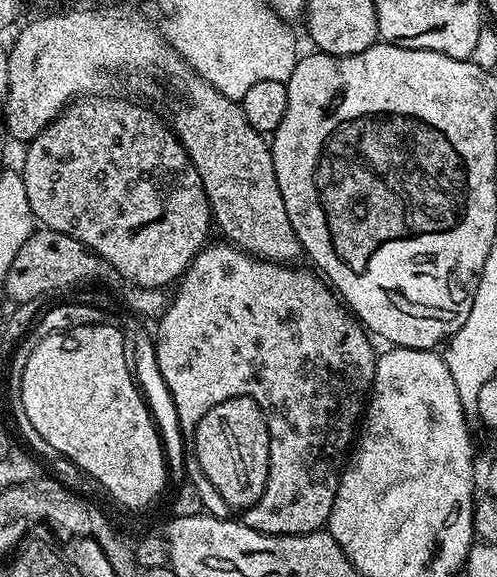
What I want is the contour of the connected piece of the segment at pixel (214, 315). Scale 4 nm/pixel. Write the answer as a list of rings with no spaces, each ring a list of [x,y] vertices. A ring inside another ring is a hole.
[[[224,241],[206,245],[193,258],[185,273],[181,275],[168,299],[165,311],[155,322],[155,341],[159,372],[163,372],[163,380],[167,384],[167,392],[171,392],[171,400],[175,404],[175,412],[179,416],[181,433],[192,435],[205,412],[211,411],[221,401],[232,397],[250,397],[258,402],[266,416],[267,428],[270,430],[270,468],[269,479],[262,498],[255,505],[244,511],[243,521],[252,530],[264,534],[310,534],[312,530],[322,529],[328,523],[329,513],[335,500],[337,485],[341,472],[347,462],[347,455],[355,442],[355,431],[363,418],[367,405],[367,395],[373,389],[373,377],[377,367],[378,351],[373,350],[374,339],[368,330],[353,317],[348,306],[341,301],[332,286],[320,273],[312,269],[300,270],[300,265],[284,262],[268,262],[266,258],[254,258],[245,250]]]

